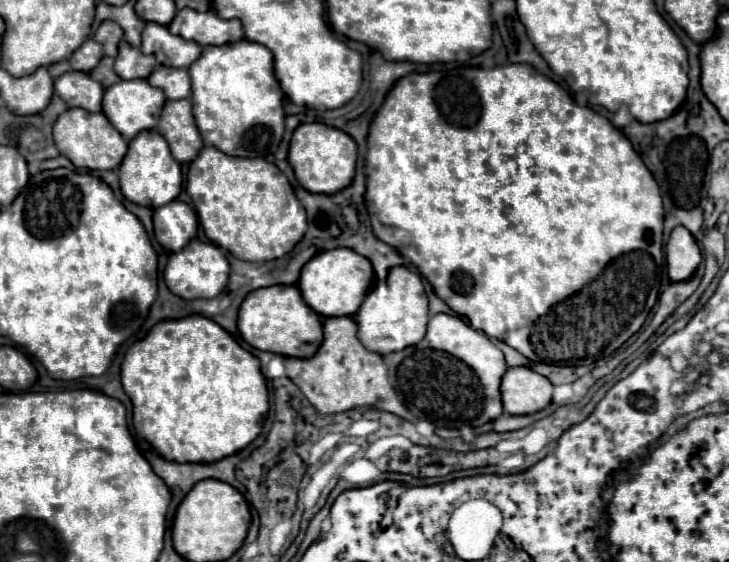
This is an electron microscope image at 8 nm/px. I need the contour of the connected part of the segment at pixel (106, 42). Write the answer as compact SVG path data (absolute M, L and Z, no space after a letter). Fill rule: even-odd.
M104 21L104 23L96 29L94 39L102 45L104 55L116 57L116 53L118 53L118 43L120 43L120 39L122 39L122 27L116 25L114 21Z

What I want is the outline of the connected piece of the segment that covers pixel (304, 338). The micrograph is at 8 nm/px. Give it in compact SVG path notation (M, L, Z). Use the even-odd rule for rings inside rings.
M296 285L266 287L248 293L240 305L238 329L242 339L256 349L278 353L284 357L300 357L300 359L312 357L320 349L320 343L324 339L320 317L304 303L300 289Z

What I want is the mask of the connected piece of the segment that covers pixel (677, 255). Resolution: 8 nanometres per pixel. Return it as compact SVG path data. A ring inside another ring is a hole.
M676 227L666 245L666 265L672 281L686 281L692 277L702 261L700 247L686 227Z

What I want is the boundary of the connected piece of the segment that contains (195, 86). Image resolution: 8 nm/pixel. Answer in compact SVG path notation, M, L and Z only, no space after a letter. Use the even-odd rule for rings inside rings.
M248 39L220 47L206 47L200 59L190 65L188 73L192 79L194 117L206 145L214 145L226 155L236 157L270 157L278 151L284 135L284 93L274 75L274 55L268 47Z

